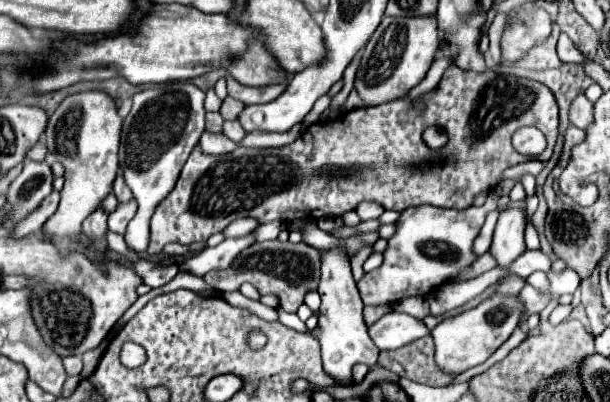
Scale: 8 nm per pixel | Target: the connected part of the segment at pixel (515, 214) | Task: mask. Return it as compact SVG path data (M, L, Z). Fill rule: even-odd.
M509 208L499 214L493 232L493 244L489 248L489 254L495 258L499 268L509 268L527 250L527 246L523 244L523 232L525 232L523 210Z

